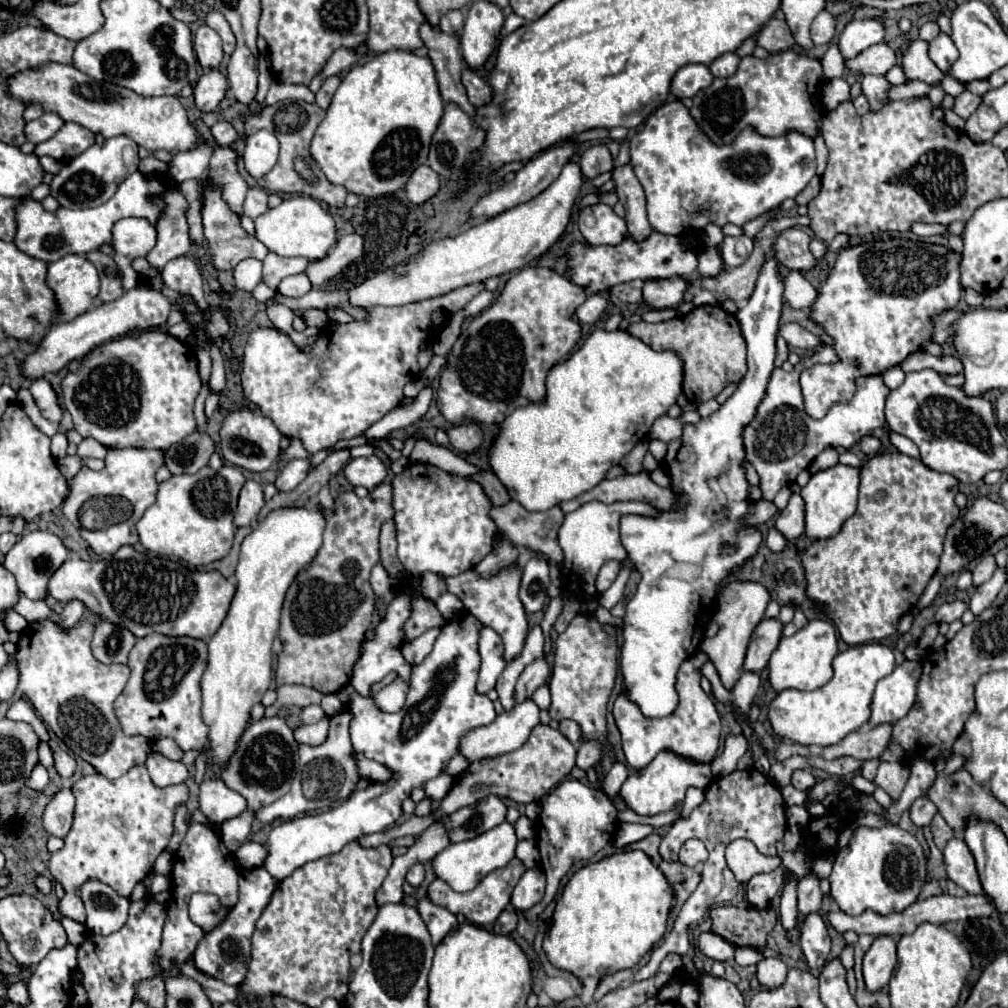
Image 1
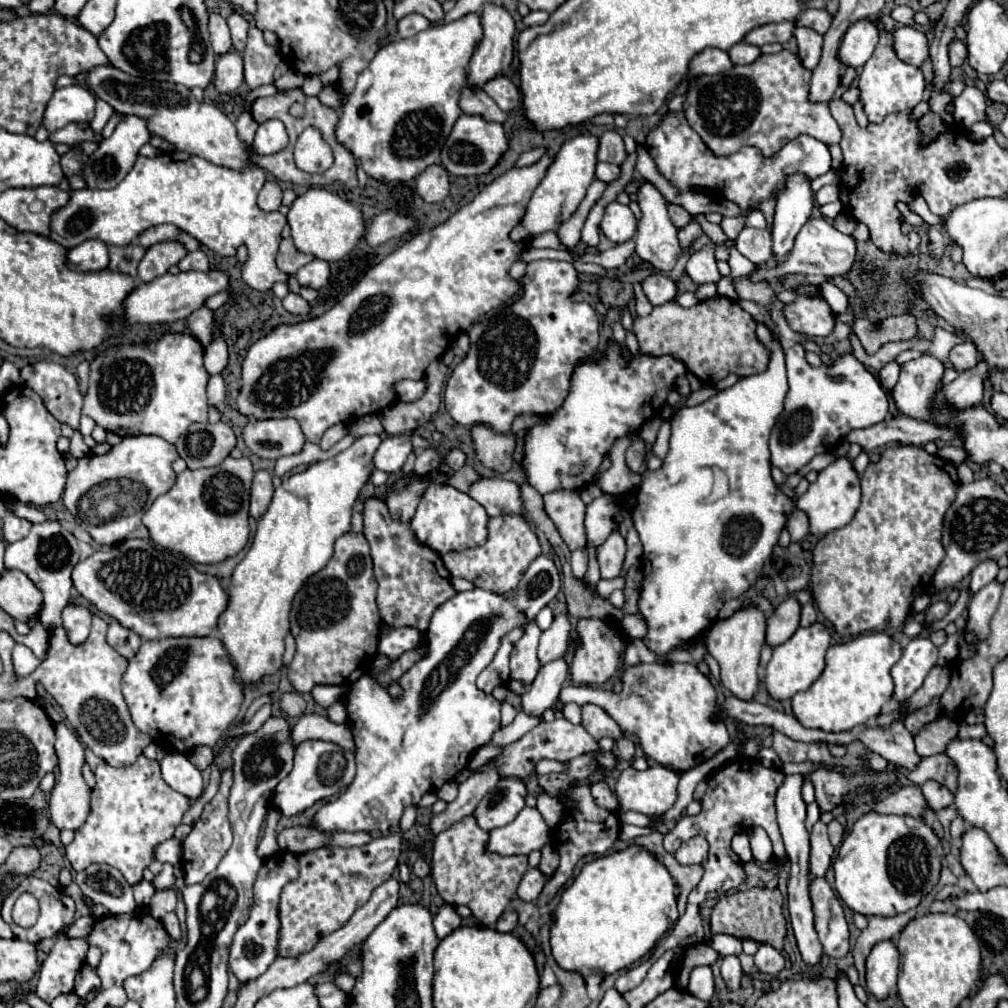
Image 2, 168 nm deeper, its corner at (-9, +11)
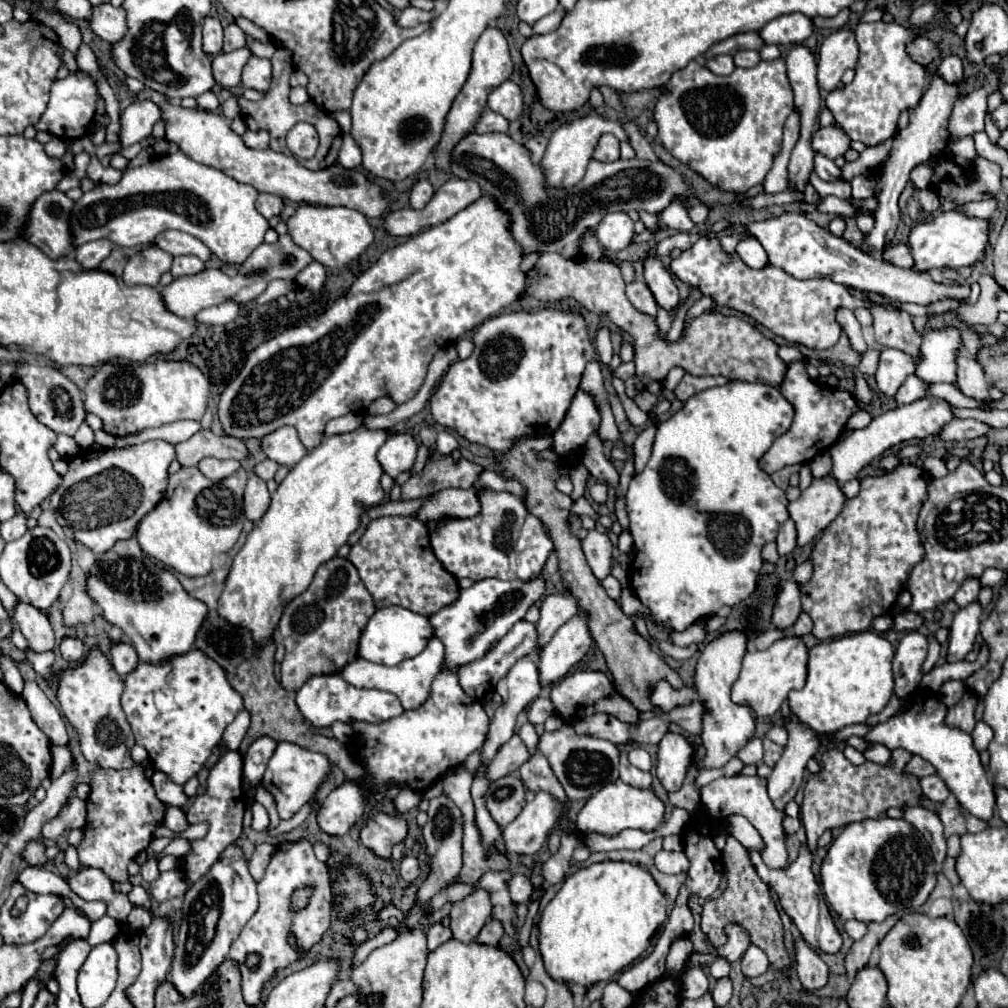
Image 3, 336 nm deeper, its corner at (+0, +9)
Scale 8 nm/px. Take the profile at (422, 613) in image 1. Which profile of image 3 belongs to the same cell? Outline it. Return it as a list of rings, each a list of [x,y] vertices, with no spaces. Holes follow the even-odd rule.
[[[380,517],[374,519],[366,533],[362,535],[362,539],[350,549],[348,561],[358,569],[362,583],[366,585],[366,589],[372,593],[376,609],[382,607],[390,607],[390,605],[402,605],[414,613],[420,615],[434,615],[438,609],[450,605],[452,601],[458,599],[460,587],[454,575],[450,575],[444,565],[436,559],[432,547],[430,547],[430,539],[428,539],[428,527],[424,523],[420,523],[414,517]]]

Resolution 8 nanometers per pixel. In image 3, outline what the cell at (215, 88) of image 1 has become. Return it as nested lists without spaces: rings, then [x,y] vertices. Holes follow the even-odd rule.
[[[242,47],[242,49],[236,49],[232,53],[222,53],[222,55],[214,57],[214,61],[212,61],[214,79],[222,87],[228,87],[228,89],[236,87],[240,83],[242,69],[250,57],[252,57],[252,51],[248,47]]]

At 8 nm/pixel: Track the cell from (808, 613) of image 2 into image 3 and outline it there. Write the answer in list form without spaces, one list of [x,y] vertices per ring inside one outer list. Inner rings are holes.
[[[802,613],[800,617],[798,617],[798,621],[792,625],[792,629],[790,629],[790,633],[792,635],[796,635],[796,637],[804,637],[804,635],[808,635],[812,631],[812,619],[806,615],[806,613]]]

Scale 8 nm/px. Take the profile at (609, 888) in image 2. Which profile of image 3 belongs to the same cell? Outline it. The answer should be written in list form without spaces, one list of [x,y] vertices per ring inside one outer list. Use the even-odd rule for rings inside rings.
[[[604,861],[594,863],[586,869],[576,871],[574,875],[566,877],[562,889],[556,897],[546,905],[542,919],[538,923],[540,931],[540,953],[544,959],[546,973],[554,977],[554,981],[578,983],[590,987],[598,981],[610,981],[616,973],[624,967],[634,963],[650,945],[650,937],[666,919],[666,899],[658,889],[656,881],[634,863],[620,863],[620,861]]]

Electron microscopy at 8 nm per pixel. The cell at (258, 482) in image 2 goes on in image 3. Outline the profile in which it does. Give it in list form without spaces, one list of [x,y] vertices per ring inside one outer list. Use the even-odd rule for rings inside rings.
[[[250,475],[248,485],[244,489],[244,513],[250,521],[260,521],[266,509],[270,507],[270,493],[266,489],[266,481]]]

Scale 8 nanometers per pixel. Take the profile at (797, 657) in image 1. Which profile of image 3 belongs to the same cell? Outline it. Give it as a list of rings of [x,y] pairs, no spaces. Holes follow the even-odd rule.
[[[798,637],[780,639],[764,651],[748,651],[740,677],[732,685],[732,701],[736,705],[748,705],[756,717],[772,717],[786,701],[788,691],[802,689],[802,685],[806,683],[806,663],[808,649]]]

